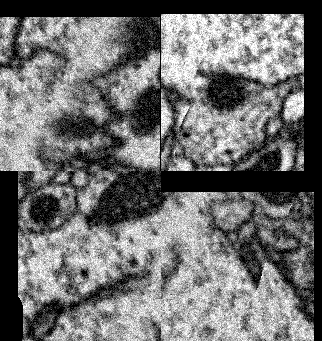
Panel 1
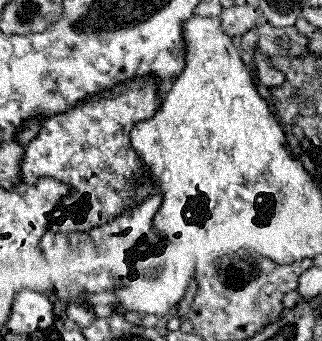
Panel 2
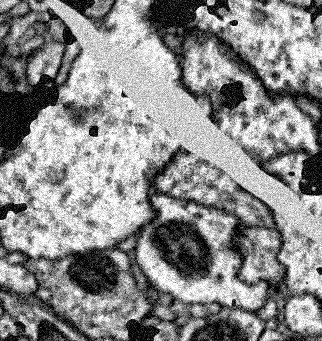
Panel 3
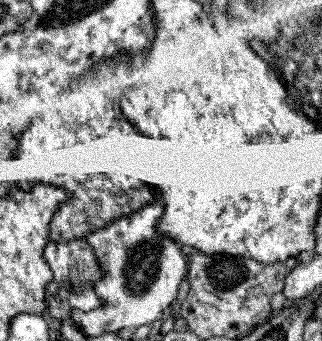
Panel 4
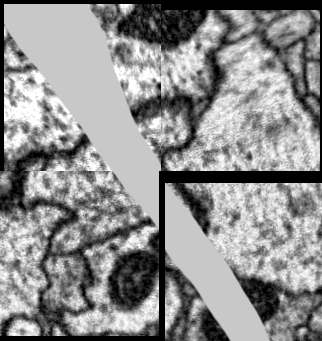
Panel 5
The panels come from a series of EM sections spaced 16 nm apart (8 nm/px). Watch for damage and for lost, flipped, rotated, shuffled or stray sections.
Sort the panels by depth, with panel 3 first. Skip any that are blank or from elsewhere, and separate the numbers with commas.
3, 5, 4, 2, 1

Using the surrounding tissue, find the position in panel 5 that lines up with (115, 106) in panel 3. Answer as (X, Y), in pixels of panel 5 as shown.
(238, 131)

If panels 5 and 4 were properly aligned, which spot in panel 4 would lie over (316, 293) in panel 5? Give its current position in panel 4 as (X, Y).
(287, 260)

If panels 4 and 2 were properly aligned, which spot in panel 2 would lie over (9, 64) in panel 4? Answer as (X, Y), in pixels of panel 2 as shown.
(33, 63)

